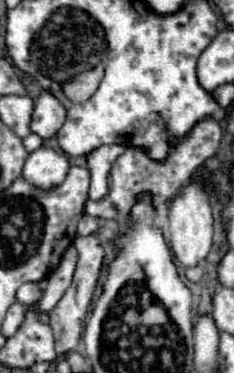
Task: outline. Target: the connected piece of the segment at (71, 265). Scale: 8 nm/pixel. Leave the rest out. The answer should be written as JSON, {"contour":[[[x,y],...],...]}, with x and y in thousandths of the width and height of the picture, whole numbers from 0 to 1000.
{"contour":[[[295,660],[278,670],[278,681],[261,686],[252,713],[209,735],[201,772],[192,772],[184,794],[175,794],[175,804],[158,810],[167,815],[167,842],[158,847],[167,847],[167,858],[184,869],[209,869],[209,842],[226,836],[244,810],[261,804],[261,794],[295,772],[312,729],[321,729],[321,702],[329,702],[329,676],[321,676],[312,660]]]}

